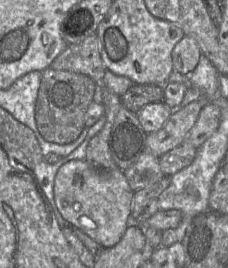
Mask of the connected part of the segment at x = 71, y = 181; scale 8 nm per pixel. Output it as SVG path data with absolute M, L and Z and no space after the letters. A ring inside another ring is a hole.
M71 160L63 164L57 171L54 179L53 194L55 205L68 225L82 231L104 248L116 245L132 223L134 191L121 169L98 170L86 160Z

